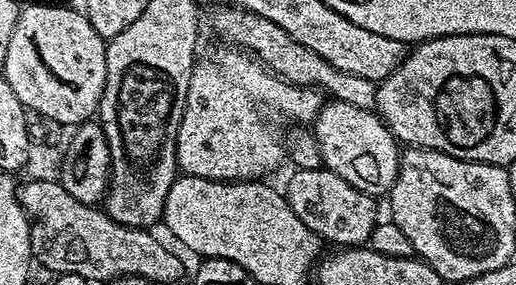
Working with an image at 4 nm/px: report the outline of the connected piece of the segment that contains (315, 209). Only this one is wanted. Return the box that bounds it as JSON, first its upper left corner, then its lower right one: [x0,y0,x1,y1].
[285,167,377,247]

